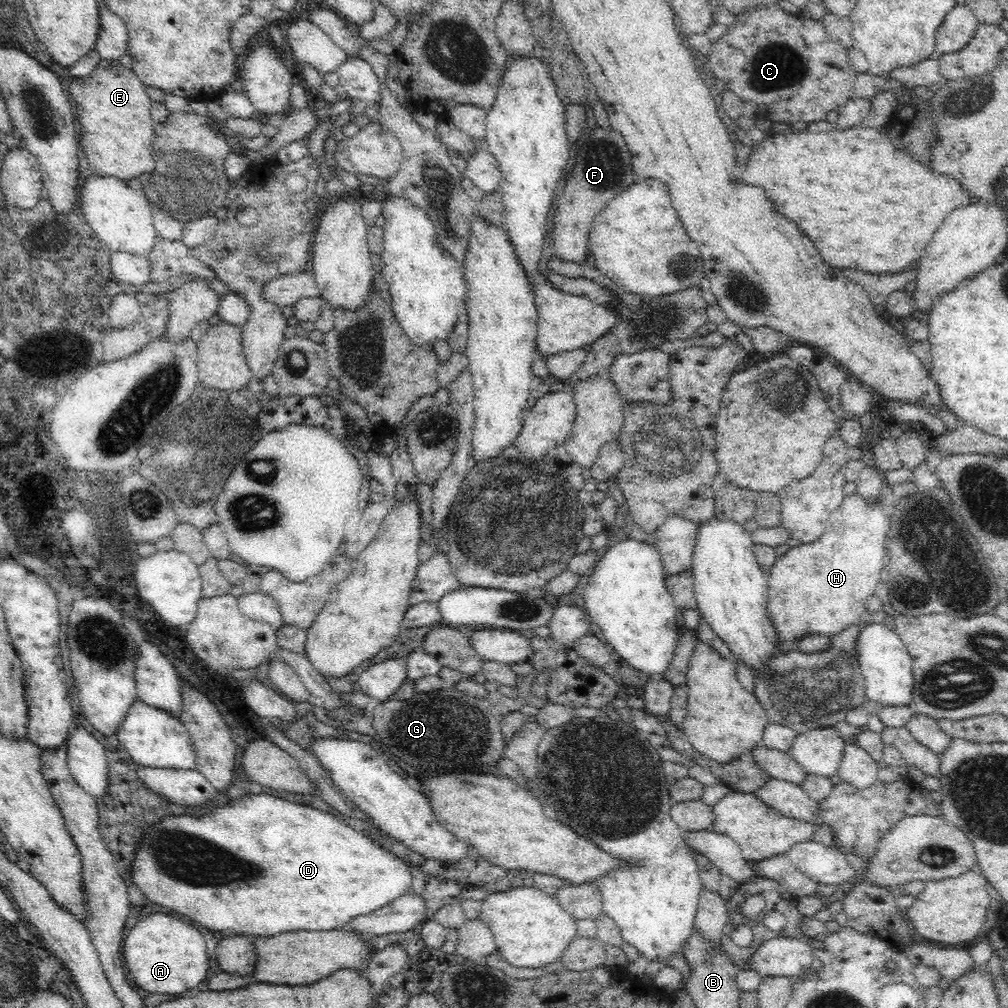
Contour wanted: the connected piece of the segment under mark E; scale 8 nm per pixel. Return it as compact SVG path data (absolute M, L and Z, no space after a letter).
M118 61L100 62L88 78L74 78L70 82L70 94L76 96L73 99L78 108L79 146L88 156L93 175L130 181L155 169L150 148L155 136L150 117L153 100L136 73Z

